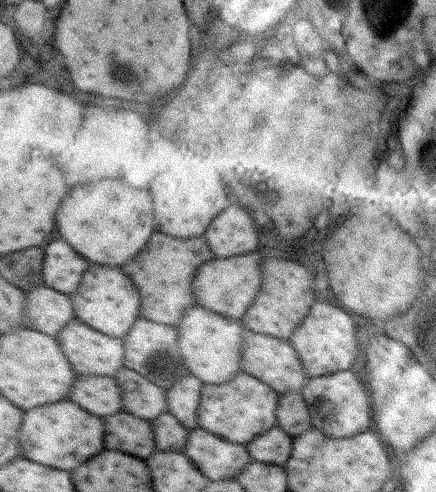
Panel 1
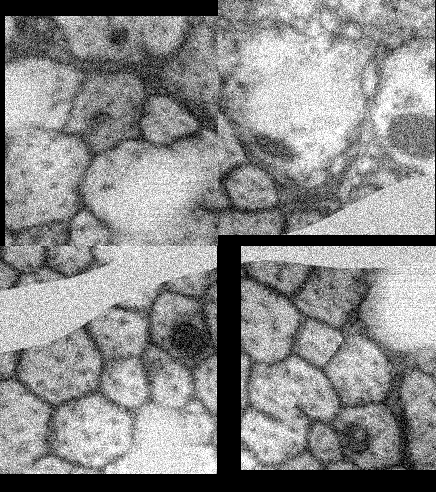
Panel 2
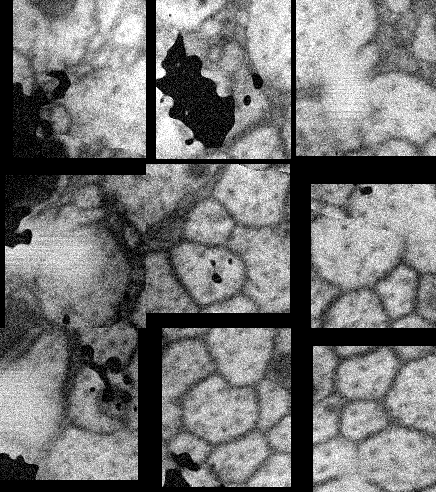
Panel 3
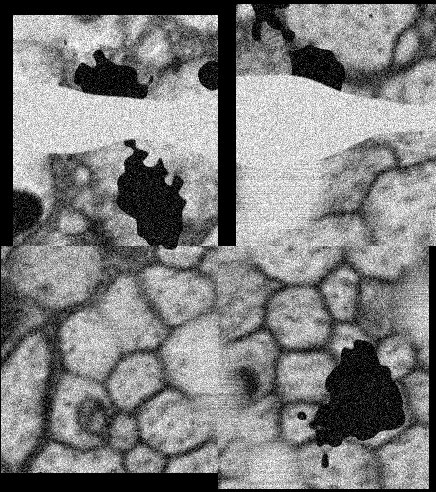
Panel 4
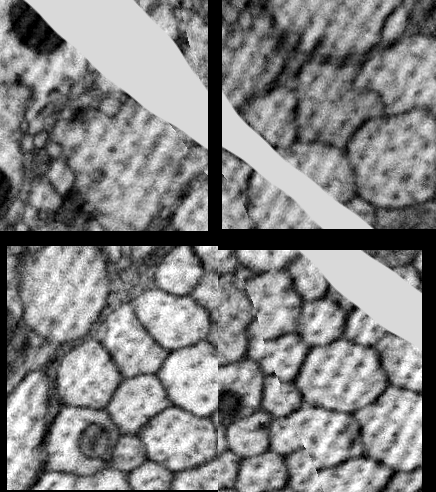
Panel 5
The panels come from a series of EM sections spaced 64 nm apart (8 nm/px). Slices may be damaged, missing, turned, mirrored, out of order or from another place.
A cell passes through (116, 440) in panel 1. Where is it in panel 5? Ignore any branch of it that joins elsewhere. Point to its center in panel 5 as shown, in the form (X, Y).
(265, 474)

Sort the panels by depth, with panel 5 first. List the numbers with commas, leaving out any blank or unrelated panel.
5, 4, 3, 2, 1

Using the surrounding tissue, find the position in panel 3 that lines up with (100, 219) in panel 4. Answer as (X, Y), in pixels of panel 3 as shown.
(119, 190)

